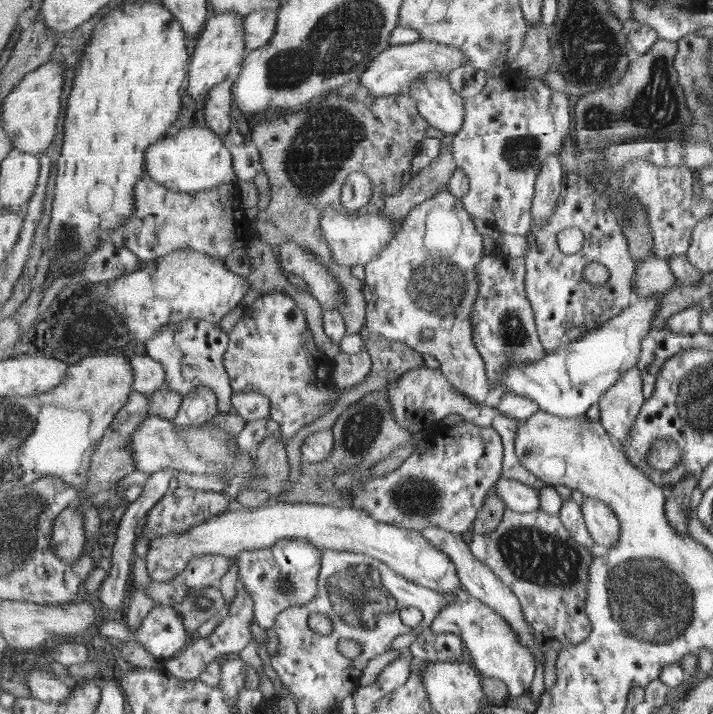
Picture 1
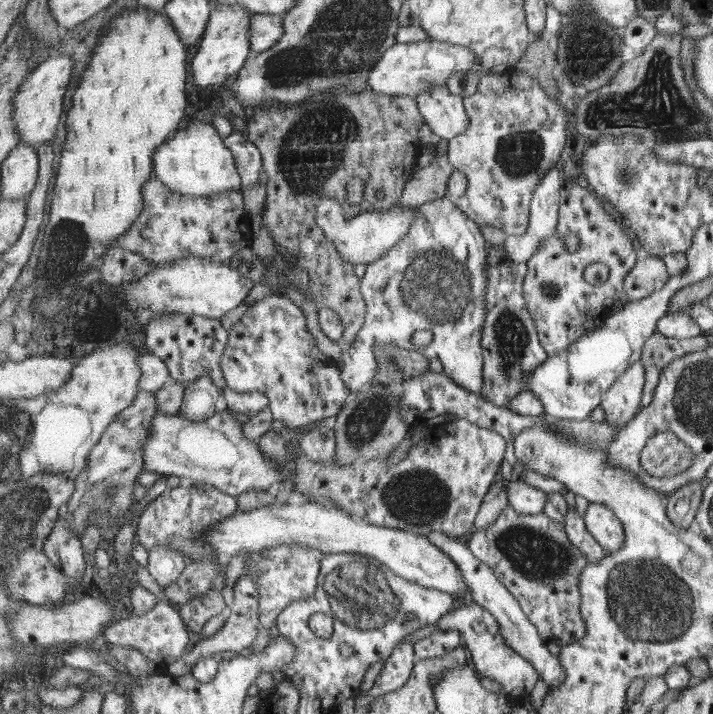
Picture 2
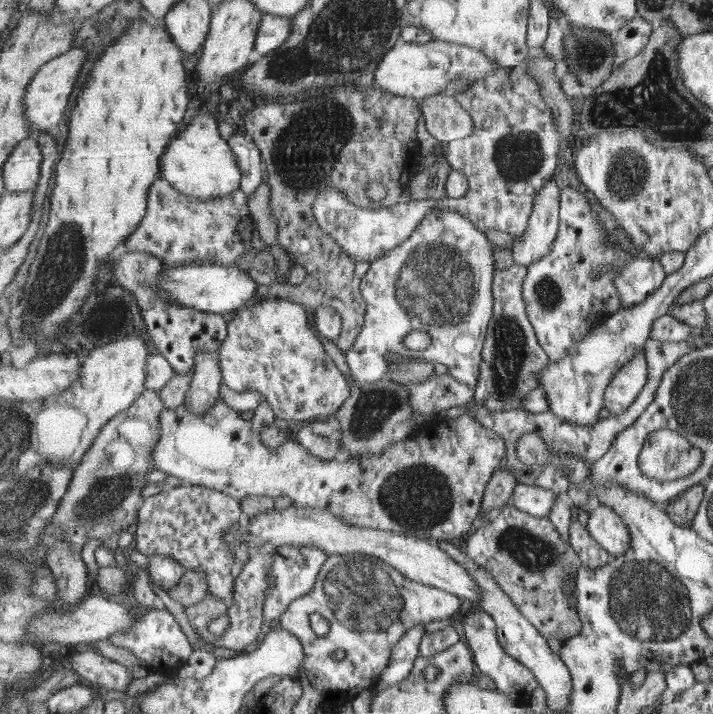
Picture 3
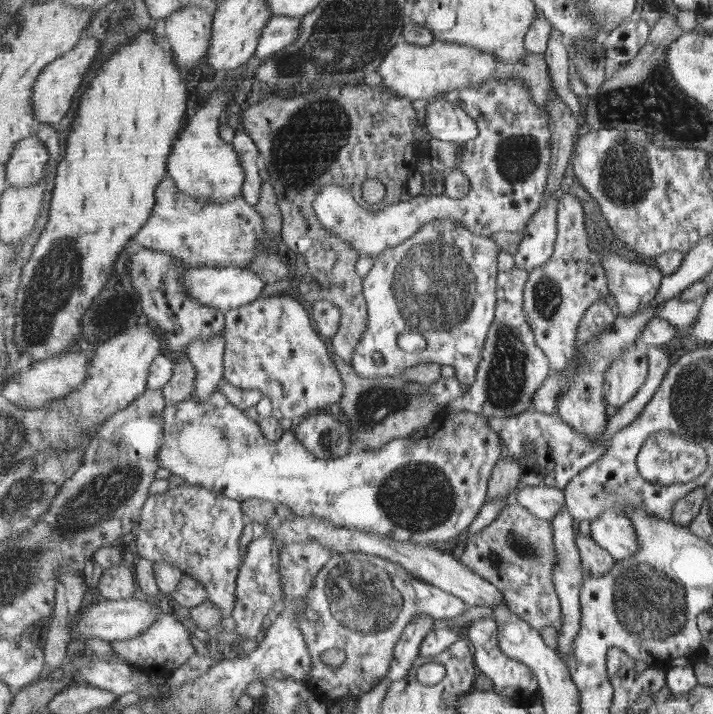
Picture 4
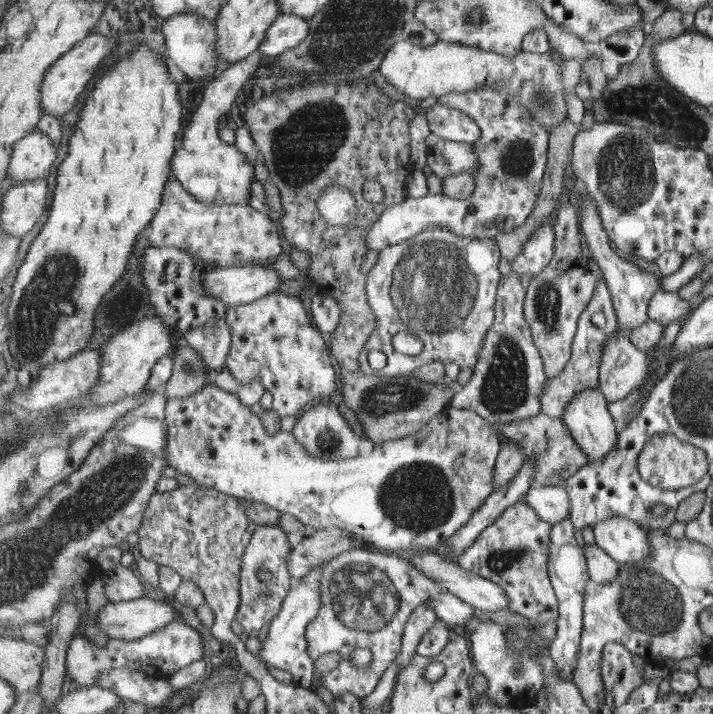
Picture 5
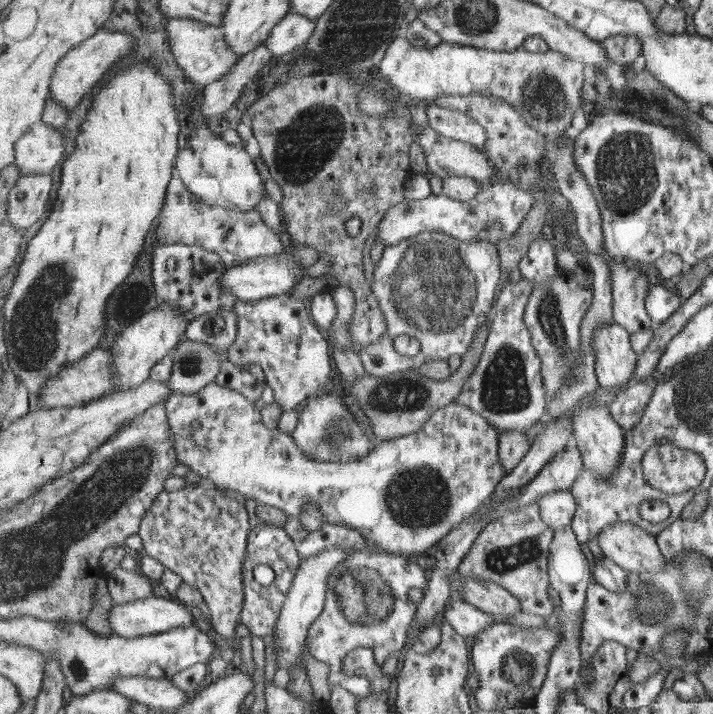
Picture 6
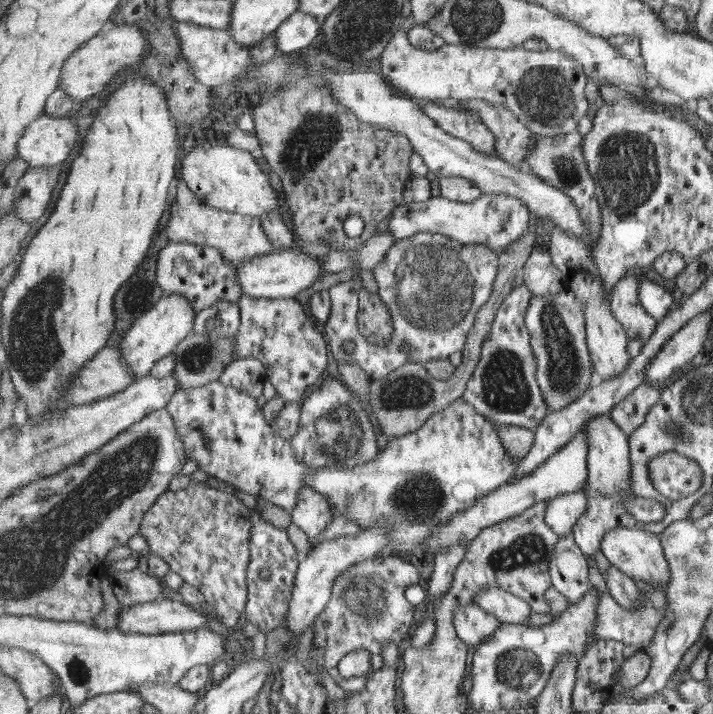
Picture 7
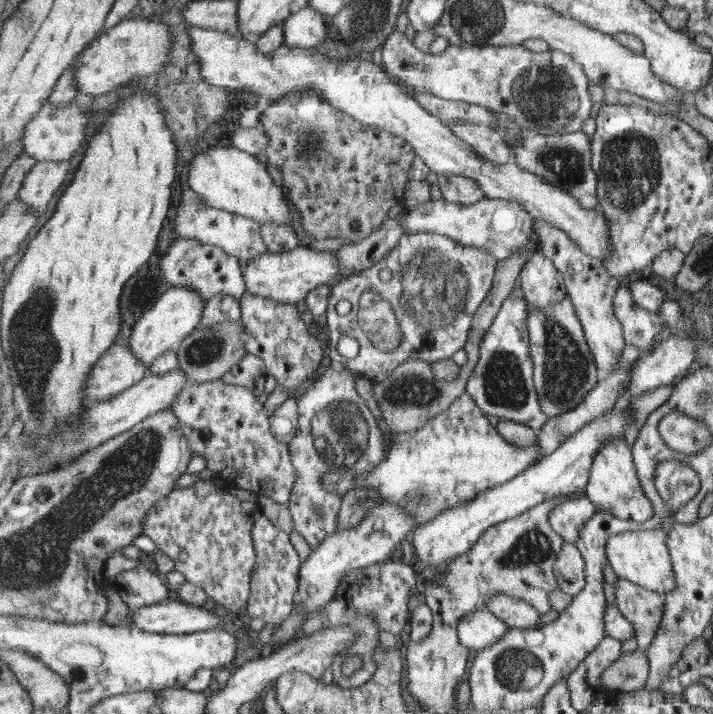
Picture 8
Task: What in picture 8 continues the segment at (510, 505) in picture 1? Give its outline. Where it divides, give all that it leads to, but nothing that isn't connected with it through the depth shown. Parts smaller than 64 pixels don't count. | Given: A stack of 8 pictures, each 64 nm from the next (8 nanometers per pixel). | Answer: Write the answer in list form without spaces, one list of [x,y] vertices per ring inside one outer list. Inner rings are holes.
[[[585,495],[561,501],[549,515],[551,526],[564,538],[577,544],[581,527],[597,513],[595,503]]]

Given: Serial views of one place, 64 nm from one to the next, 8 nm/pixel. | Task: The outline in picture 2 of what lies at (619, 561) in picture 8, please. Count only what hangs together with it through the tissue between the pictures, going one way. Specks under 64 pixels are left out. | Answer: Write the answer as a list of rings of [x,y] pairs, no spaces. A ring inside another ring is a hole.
[[[590,502],[584,512],[584,519],[595,540],[610,553],[619,551],[625,545],[624,524],[607,505]]]

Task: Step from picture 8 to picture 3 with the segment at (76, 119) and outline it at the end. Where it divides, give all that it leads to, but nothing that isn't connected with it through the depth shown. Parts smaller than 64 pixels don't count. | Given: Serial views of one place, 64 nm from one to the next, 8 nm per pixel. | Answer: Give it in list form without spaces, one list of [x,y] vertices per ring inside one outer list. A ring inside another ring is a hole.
[[[29,137],[15,147],[4,167],[4,182],[9,192],[36,190],[41,178],[43,156],[40,142]]]

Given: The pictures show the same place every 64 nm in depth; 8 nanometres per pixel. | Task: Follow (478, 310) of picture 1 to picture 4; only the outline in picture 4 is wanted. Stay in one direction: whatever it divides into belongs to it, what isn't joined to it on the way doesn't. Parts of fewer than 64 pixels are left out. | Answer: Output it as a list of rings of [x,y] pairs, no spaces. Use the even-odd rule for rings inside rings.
[[[517,266],[499,272],[495,322],[482,352],[477,379],[469,386],[469,392],[451,402],[446,411],[455,413],[469,411],[485,417],[502,417],[533,409],[535,392],[546,383],[547,378],[550,378],[552,370],[549,357],[537,344],[533,328],[526,317],[524,294],[529,275],[527,269]]]

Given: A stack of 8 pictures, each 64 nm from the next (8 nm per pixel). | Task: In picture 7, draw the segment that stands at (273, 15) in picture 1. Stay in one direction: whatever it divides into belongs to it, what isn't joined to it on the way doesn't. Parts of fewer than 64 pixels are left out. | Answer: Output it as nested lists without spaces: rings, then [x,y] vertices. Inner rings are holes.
[[[303,10],[295,11],[281,26],[277,32],[277,52],[276,54],[291,54],[305,48],[305,46],[315,45],[319,35],[321,35],[322,22],[315,18],[313,14],[307,14]]]

